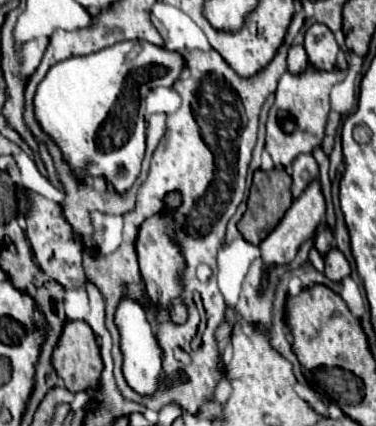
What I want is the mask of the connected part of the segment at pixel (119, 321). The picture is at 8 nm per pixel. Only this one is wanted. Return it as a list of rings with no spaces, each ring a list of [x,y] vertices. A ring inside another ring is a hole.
[[[124,299],[116,311],[116,325],[122,335],[122,353],[124,353],[124,377],[128,385],[138,391],[140,395],[150,395],[160,385],[160,373],[162,373],[162,359],[160,359],[160,347],[156,345],[152,323],[146,319],[144,309],[130,299]]]

